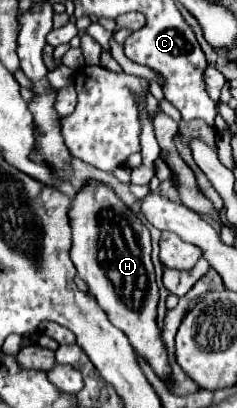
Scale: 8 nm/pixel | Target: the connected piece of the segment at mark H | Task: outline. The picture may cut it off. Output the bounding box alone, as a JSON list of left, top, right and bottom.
[69,179,171,379]

